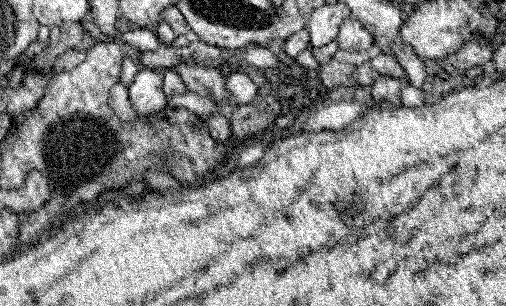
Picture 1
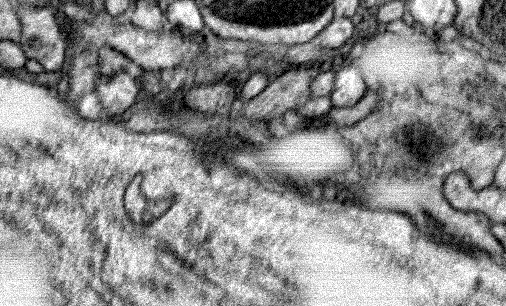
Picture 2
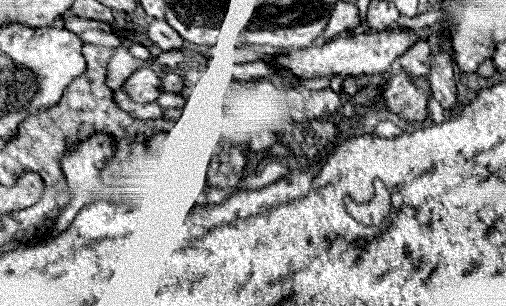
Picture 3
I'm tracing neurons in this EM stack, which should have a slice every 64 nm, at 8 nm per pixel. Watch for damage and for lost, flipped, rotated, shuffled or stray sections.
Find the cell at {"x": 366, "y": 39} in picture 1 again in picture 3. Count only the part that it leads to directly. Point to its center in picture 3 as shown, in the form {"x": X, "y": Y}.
{"x": 380, "y": 16}

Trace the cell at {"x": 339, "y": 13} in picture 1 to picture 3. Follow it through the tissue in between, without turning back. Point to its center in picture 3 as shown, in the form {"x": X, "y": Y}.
{"x": 345, "y": 17}

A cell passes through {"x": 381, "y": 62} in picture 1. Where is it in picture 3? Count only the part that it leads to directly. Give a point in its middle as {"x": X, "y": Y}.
{"x": 416, "y": 61}

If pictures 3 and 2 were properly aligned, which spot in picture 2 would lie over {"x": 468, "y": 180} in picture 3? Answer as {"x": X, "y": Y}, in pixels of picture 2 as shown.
{"x": 47, "y": 174}

